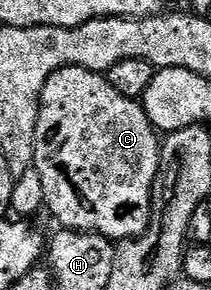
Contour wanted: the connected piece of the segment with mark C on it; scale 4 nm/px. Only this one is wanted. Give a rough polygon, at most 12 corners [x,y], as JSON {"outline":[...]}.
{"outline":[[104,73],[43,84],[36,155],[56,225],[150,229],[161,146]]}

